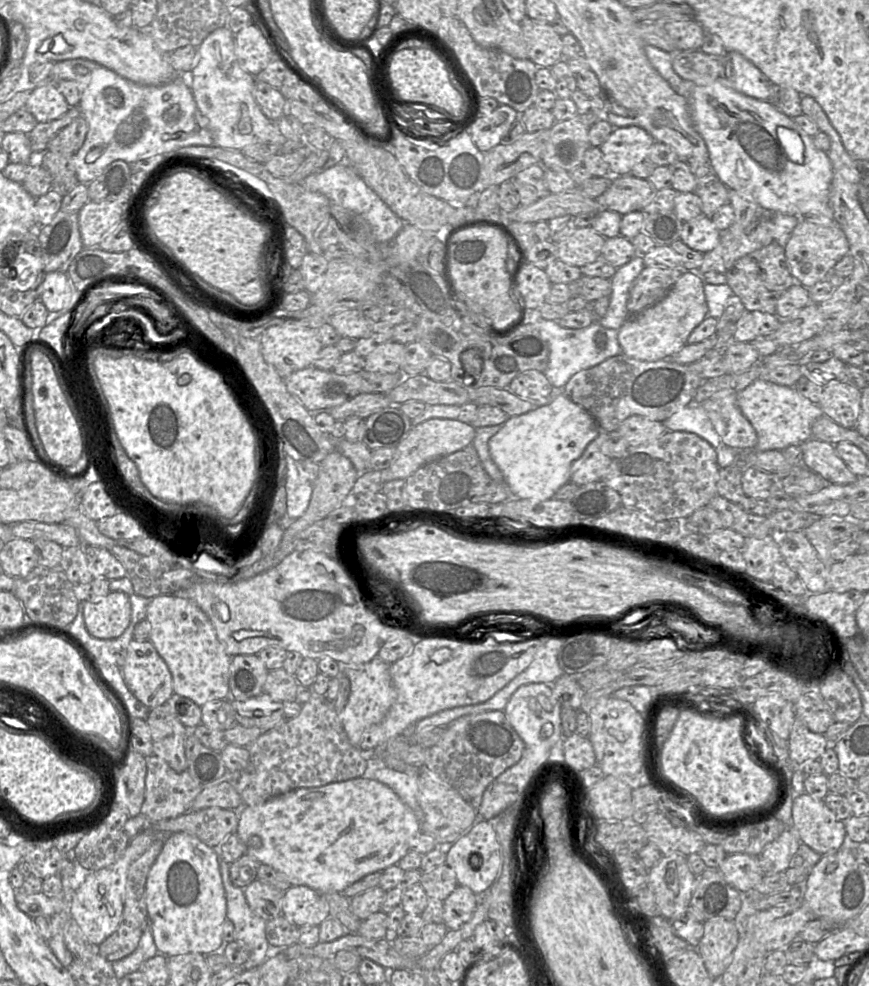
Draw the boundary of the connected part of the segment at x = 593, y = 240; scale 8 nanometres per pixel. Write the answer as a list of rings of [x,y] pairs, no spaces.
[[[591,226],[577,228],[573,234],[556,243],[558,259],[582,268],[602,256],[605,240],[606,238]]]

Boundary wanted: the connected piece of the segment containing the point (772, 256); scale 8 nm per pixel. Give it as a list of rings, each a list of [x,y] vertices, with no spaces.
[[[776,242],[739,259],[726,276],[727,284],[740,298],[747,312],[759,311],[770,314],[776,314],[778,300],[796,282],[788,266],[785,247]]]

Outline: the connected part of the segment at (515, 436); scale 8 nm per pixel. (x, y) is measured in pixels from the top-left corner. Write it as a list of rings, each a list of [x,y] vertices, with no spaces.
[[[553,387],[553,400],[520,416],[510,417],[489,440],[492,460],[503,473],[513,497],[548,500],[570,482],[570,467],[599,434],[595,419],[562,390]]]

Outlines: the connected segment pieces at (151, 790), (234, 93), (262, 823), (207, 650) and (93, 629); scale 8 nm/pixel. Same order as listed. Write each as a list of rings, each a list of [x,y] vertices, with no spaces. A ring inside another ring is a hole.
[[[155,755],[145,757],[145,796],[141,806],[140,815],[151,823],[176,818],[190,810],[194,799],[204,788],[199,785],[187,771],[177,773],[162,759]]]
[[[227,27],[217,28],[199,45],[189,87],[198,110],[207,120],[214,146],[241,151],[255,143],[279,140],[275,123],[263,114],[254,98],[255,80],[238,64],[234,34]]]
[[[364,777],[351,780],[334,782],[314,788],[300,788],[283,795],[271,798],[259,805],[244,806],[239,812],[239,821],[235,833],[246,846],[246,853],[260,863],[271,866],[292,885],[308,886],[319,893],[343,893],[351,884],[359,881],[368,874],[382,872],[398,861],[409,851],[409,839],[420,832],[420,821],[416,814],[399,798],[399,796],[387,785]]]
[[[161,594],[150,599],[146,618],[151,625],[149,640],[167,664],[173,682],[173,692],[189,698],[200,707],[206,702],[230,698],[229,677],[231,657],[217,639],[215,629],[202,609],[185,595]]]
[[[110,591],[100,599],[81,603],[85,627],[95,638],[118,638],[129,626],[131,603],[122,591]]]

